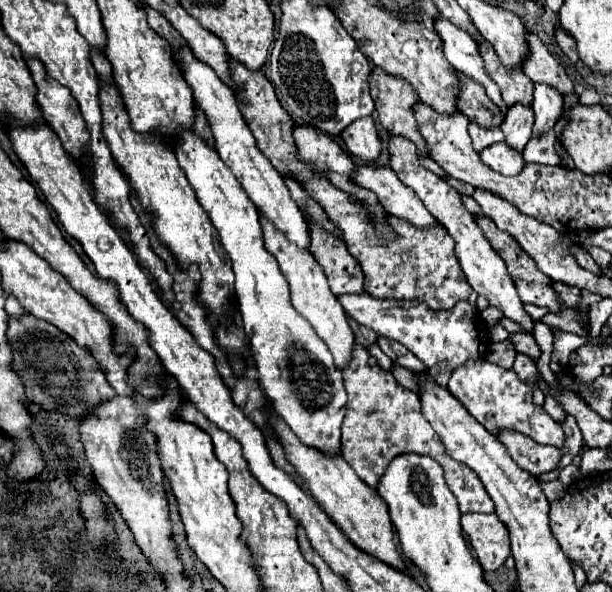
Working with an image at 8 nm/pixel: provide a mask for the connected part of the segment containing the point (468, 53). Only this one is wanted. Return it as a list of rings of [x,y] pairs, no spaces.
[[[436,16],[434,18],[434,28],[438,32],[438,36],[442,38],[444,42],[444,56],[446,60],[460,72],[468,74],[470,78],[478,80],[484,88],[486,88],[486,94],[488,98],[498,104],[498,108],[502,110],[502,114],[506,116],[508,112],[508,106],[504,104],[502,96],[500,96],[500,88],[490,80],[490,76],[486,74],[484,70],[484,64],[482,64],[482,58],[478,54],[478,48],[476,48],[476,42],[470,34],[466,34],[464,30],[460,30],[458,26],[454,26],[448,18],[444,16]]]

